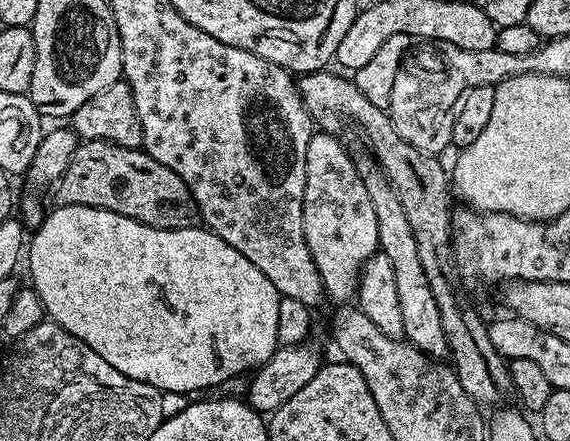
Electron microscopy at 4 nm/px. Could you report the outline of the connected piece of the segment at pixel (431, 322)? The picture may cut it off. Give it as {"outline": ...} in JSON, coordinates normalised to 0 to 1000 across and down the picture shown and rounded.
{"outline":[[[628,361],[625,374],[626,392],[640,406],[644,442],[651,447],[651,467],[658,467],[658,503],[665,512],[661,560],[667,571],[679,576],[679,585],[693,612],[700,703],[707,710],[709,769],[726,780],[737,798],[747,798],[751,807],[774,812],[775,805],[779,810],[786,800],[788,787],[784,766],[777,757],[777,730],[770,723],[770,694],[763,694],[763,676],[756,667],[749,621],[742,621],[742,603],[735,596],[735,562],[728,558],[728,535],[721,531],[721,508],[714,503],[714,485],[707,485],[700,440],[693,440],[686,413],[663,381],[660,363]]]}

